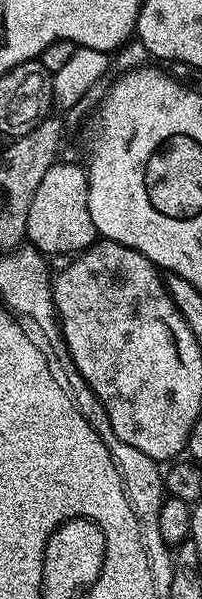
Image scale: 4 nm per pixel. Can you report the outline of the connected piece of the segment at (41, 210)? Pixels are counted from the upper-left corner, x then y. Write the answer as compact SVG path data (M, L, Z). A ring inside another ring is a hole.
M54 162L48 169L48 173L44 173L40 185L36 185L36 193L28 209L26 239L29 246L35 247L47 257L53 257L53 255L73 257L93 248L94 239L96 240L92 217L88 213L88 187L85 172L79 164L77 167L74 163L62 162Z

